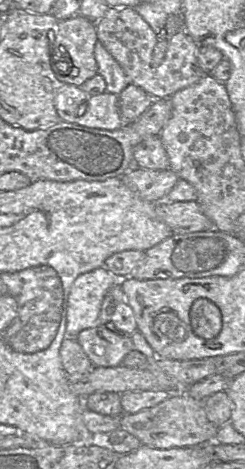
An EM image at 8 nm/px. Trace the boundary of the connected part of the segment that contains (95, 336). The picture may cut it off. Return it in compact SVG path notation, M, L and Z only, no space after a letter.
M99 325L81 331L75 338L94 367L117 367L134 350L130 336Z

